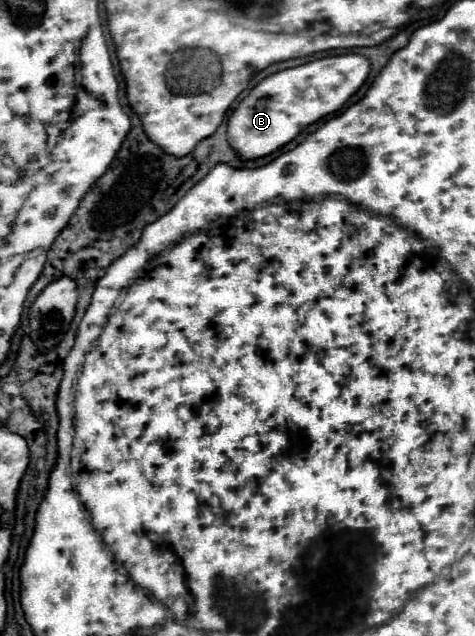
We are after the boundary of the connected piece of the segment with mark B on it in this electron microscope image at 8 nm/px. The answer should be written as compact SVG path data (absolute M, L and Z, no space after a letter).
M357 53L323 57L299 67L279 71L265 77L231 113L227 121L227 141L231 149L245 161L271 155L305 127L325 115L339 111L349 97L365 83L369 75L369 61Z

